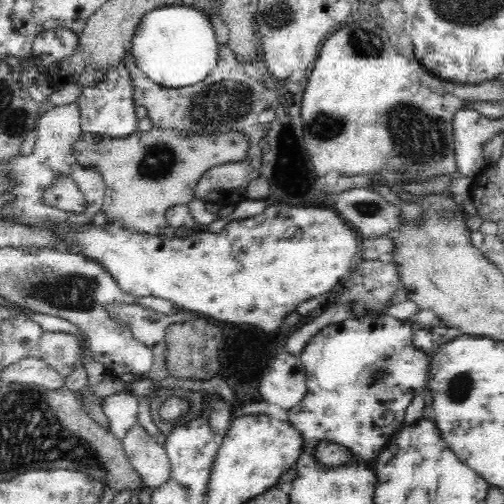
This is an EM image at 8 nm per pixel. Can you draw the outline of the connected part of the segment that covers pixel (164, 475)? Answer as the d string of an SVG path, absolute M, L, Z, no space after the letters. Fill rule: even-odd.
M138 422L126 433L123 447L133 469L150 490L170 480L171 468L165 449Z

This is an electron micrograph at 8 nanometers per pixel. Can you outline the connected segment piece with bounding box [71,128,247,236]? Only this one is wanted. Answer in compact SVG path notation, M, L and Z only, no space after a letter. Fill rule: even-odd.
M152 128L148 132L136 131L128 137L110 138L106 135L96 135L81 132L78 140L71 146L76 162L82 168L95 168L104 183L103 203L100 214L107 221L122 222L126 228L141 232L144 235L163 235L167 220L166 210L174 205L188 204L194 200L193 190L199 176L213 166L243 159L247 153L247 140L239 134L224 134L222 136L193 136L181 134L175 130Z

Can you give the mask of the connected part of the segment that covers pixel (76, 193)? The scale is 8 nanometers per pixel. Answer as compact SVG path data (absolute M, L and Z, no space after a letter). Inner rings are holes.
M70 176L54 178L44 194L44 201L65 211L82 212L86 208L84 195Z

